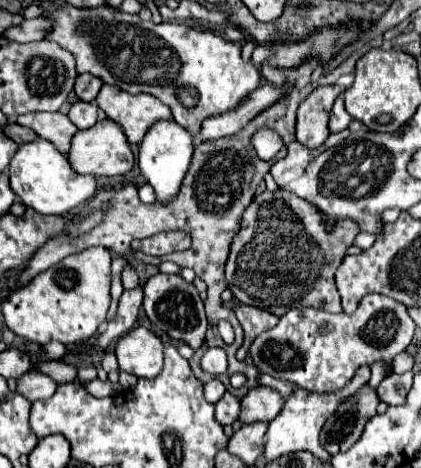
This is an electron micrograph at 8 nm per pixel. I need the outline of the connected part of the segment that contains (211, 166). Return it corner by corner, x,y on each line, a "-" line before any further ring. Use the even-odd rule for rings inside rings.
229,135
229,137
205,141
199,147
195,147
191,167
189,167
189,171
187,171
187,175
185,175
185,179
181,183
181,191
179,191
179,195
177,195
177,199
173,203
163,205
163,207
161,207
161,203
143,205
139,201
139,197
137,197
137,187
133,183
123,185
117,191
113,191
113,189
111,191
99,191
91,201
85,203
85,207
81,211
85,211
85,209
89,211
91,207
95,209
95,207
99,207
101,203
105,203
109,199
113,203
113,207
105,215
103,223
97,225
95,229
91,229
89,233
83,233
83,235
75,237
75,239
63,239
63,235
61,235
61,237
55,237
49,243
45,243
41,247
41,251
35,253
31,263
23,269
23,273
19,277
19,285
29,283
35,275
39,275
41,271
47,271
51,265
57,265
61,259
65,259
69,255
75,255
75,253
79,253
79,251
83,251
87,247
93,247
93,245
103,245
103,247
107,247
109,251
113,251
113,253
117,253
121,257
129,257
131,255
133,259
143,261
143,263
159,265
163,261
173,261
179,267
191,267
195,271
195,275
201,277
207,283
205,311
207,311
207,319
209,319
207,337
205,337
203,345
199,349
195,349
193,357
189,359
191,369
203,383
211,381
213,377
215,379
219,377
225,383
227,391
237,395
237,399
241,399
249,389
259,385
257,381
253,383
253,379
257,379
261,371
257,371
257,367
253,367
253,363
245,363
245,361
237,361
235,359
235,351
243,343
243,327
237,321
237,317
233,315
233,309
223,307
221,293
227,289
227,283
225,283
225,259
229,257
229,247
233,243
233,235
237,235
237,231
241,227
241,217
245,213
245,207
249,207
249,203
253,201
255,189
261,183
261,179
263,179
263,175
257,175
257,157
255,157
253,151
243,147
243,141
239,139
239,135
-
169,231
185,231
185,233
189,233
191,247
185,249
185,251
163,255
163,257
149,257
149,255
133,251
129,247
129,243
133,239
145,239
145,237
151,237
151,235
157,235
157,233
169,233
-
219,319
231,321
231,325
235,329
235,341
229,345
229,369
223,375
211,375
211,373
201,369
201,357
205,355
205,351
211,345
227,345
221,339
221,335
217,333
217,321
-
235,371
243,371
247,375
247,383
241,389
233,389
231,383
229,383
229,377

